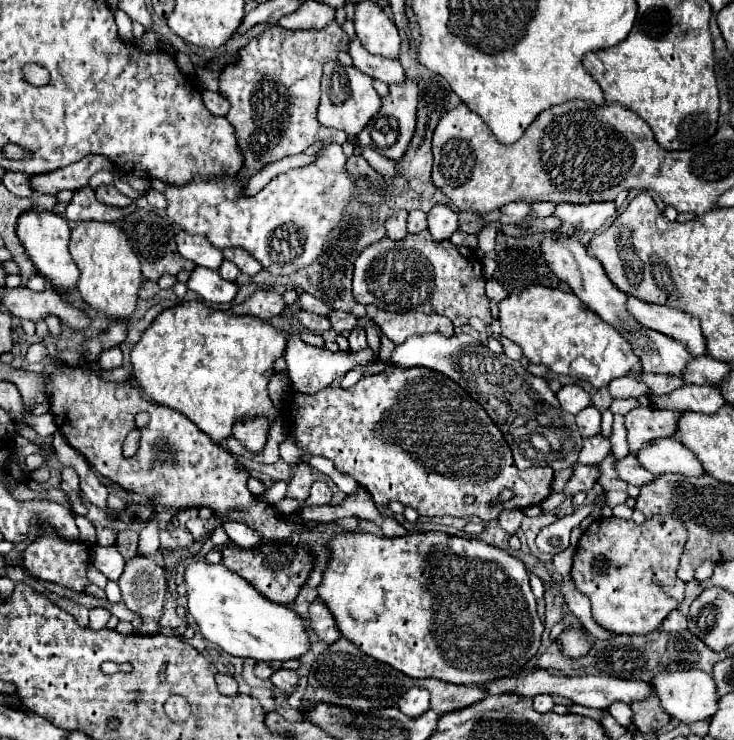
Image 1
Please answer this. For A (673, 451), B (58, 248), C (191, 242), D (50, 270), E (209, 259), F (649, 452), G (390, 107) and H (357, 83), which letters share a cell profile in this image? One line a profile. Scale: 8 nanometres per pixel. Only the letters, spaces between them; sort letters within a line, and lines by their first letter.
A F
B D
C E
G
H

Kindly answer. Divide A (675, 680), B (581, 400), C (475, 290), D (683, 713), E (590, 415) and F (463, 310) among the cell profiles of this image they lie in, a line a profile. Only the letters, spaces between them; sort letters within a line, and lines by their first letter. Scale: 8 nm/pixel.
A D
B
C F
E

